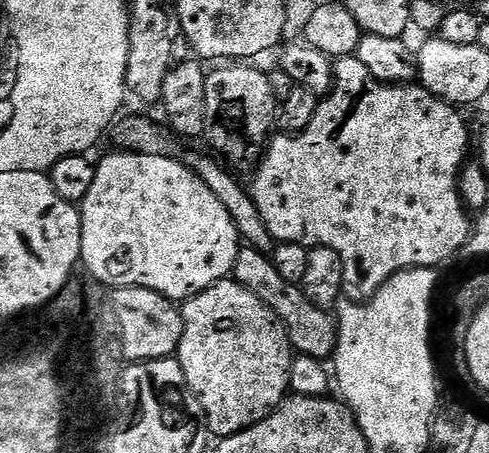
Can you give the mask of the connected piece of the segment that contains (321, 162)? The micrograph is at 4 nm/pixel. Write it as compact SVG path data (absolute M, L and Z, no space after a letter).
M355 57L337 58L334 63L336 82L332 84L329 95L323 96L317 105L314 119L307 127L295 133L280 133L269 142L263 159L255 168L256 176L250 184L250 194L257 205L258 213L265 222L274 240L281 243L300 243L307 249L313 247L329 247L342 257L344 266L344 295L351 302L366 303L382 289L382 285L392 275L399 271L409 271L411 267L439 268L439 263L455 257L459 251L463 252L468 246L470 223L468 215L464 212L466 203L460 198L460 189L457 180L461 168L465 166L468 158L468 127L459 115L453 104L444 102L437 95L431 95L423 85L397 85L395 83L382 83L362 65L362 61Z

